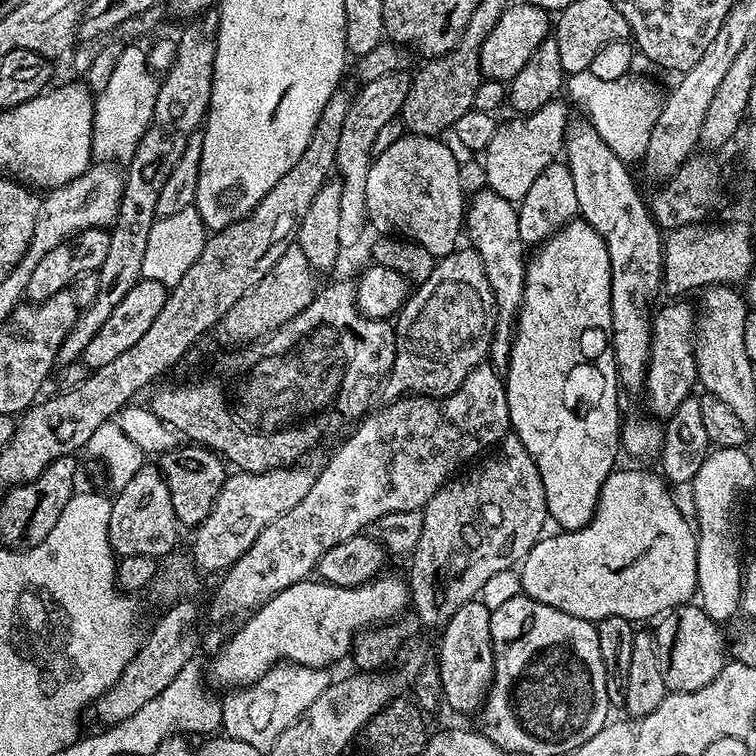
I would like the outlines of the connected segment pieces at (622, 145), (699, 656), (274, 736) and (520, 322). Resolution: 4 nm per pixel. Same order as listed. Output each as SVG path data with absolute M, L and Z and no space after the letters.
M574 72L567 77L566 92L569 92L584 107L583 115L602 142L625 162L643 161L646 146L650 146L650 130L658 122L662 92L648 80L639 80L635 74L618 78L617 81L602 81L591 72Z
M692 602L672 609L660 622L661 624L654 628L654 635L660 647L662 678L668 691L693 692L714 682L714 678L718 678L726 663L726 636L724 640L723 634L720 633L721 625L709 618L703 607Z
M278 663L248 687L229 691L222 700L222 732L232 740L246 742L266 754L278 742L278 734L286 730L323 694L330 683L329 669L308 668L306 665Z
M583 218L571 221L564 229L561 229L545 244L537 249L527 261L526 282L524 283L524 302L520 307L517 317L517 332L513 340L511 362L506 373L506 398L510 410L511 431L521 440L522 445L529 451L542 478L542 486L545 490L546 506L548 515L554 521L560 523L559 527L564 530L584 528L592 521L596 512L600 491L606 482L608 475L617 467L616 455L621 455L622 445L620 442L620 396L621 389L618 387L618 373L616 371L616 355L612 349L612 267L610 266L610 254L606 248L606 242Z

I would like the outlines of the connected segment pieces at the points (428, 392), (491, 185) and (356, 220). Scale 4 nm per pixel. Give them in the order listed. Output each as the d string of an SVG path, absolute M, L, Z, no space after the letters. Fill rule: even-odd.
M460 246L448 256L441 256L433 263L430 278L419 281L420 288L409 295L404 307L394 320L396 330L396 353L394 366L382 385L384 400L391 402L402 396L426 396L439 398L454 394L458 386L479 364L489 359L488 351L492 345L492 335L496 329L496 303L486 280L486 270L482 258L471 247Z
M558 98L534 113L514 116L506 123L499 123L482 156L488 188L507 201L519 203L534 179L542 174L546 166L557 161L558 154L561 155L569 123L568 108Z
M407 75L387 76L378 78L374 82L363 85L355 93L350 114L346 114L346 126L342 126L342 138L338 141L338 154L336 155L336 168L342 177L344 186L344 205L342 206L342 222L340 223L340 247L348 250L360 240L360 235L366 229L368 211L366 210L366 178L368 167L372 165L374 157L371 147L374 136L386 122L399 117L400 108L406 102L408 85Z

